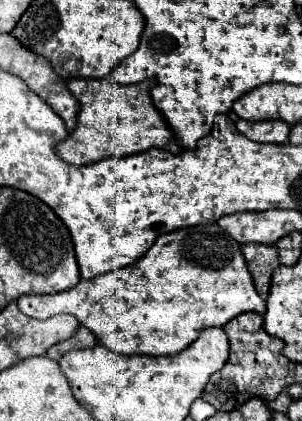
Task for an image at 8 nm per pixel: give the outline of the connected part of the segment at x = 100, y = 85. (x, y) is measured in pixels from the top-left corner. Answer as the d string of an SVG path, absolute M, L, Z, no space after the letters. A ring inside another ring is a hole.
M73 78L67 80L69 90L79 100L81 110L77 114L75 130L57 144L57 154L75 166L99 162L109 156L129 156L139 154L149 148L169 150L173 154L183 148L175 142L173 132L165 124L163 116L151 104L151 80L121 86L109 78Z

